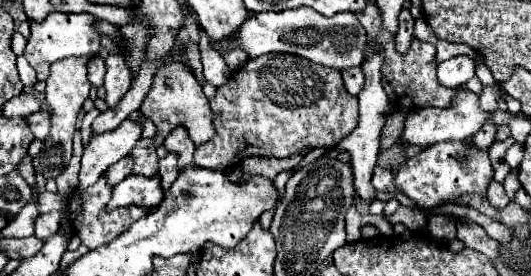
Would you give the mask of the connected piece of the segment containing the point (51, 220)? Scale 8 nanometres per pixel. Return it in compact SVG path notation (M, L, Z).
M51 211L51 213L39 215L37 223L35 223L35 237L45 241L51 235L55 235L59 231L59 225L61 225L61 215L63 215L61 211Z

